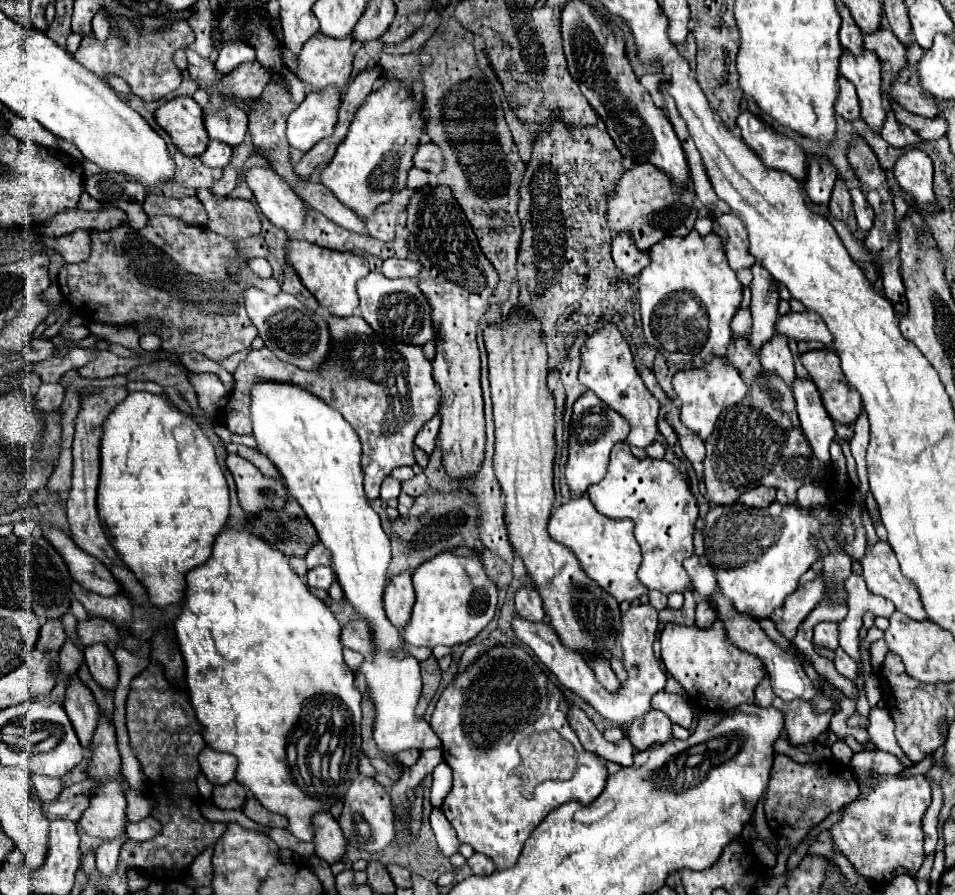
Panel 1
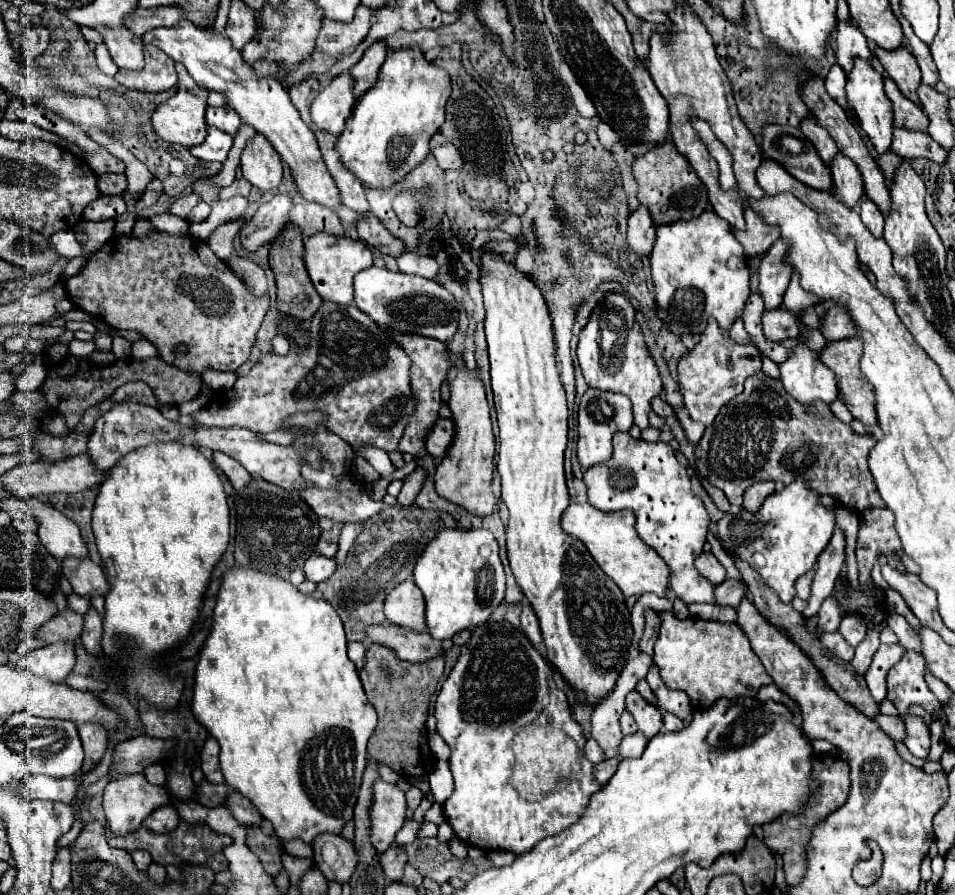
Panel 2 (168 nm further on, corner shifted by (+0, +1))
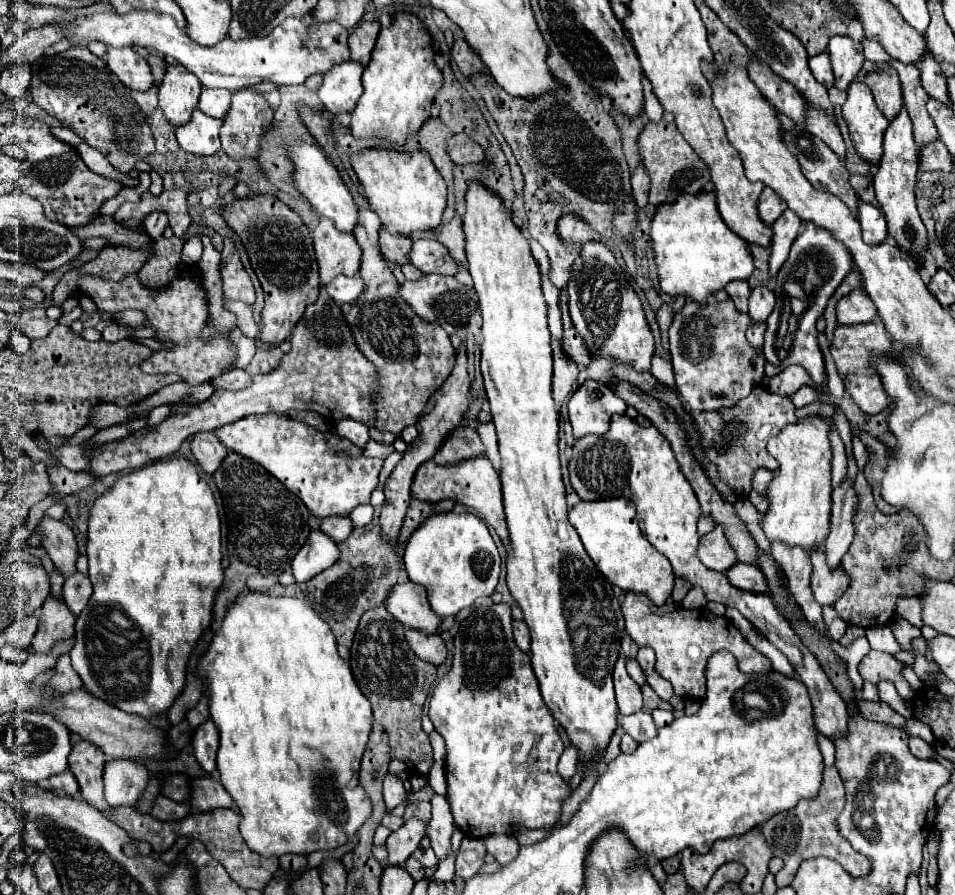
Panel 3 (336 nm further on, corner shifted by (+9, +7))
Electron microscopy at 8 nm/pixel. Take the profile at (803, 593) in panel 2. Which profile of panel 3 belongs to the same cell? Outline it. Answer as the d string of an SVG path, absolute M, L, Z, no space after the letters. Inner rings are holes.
M772 545L772 555L782 565L788 579L788 589L802 607L802 613L808 619L808 623L814 623L820 631L826 631L822 623L822 607L816 605L810 589L812 563L808 553L804 553L802 549L784 549L784 545Z

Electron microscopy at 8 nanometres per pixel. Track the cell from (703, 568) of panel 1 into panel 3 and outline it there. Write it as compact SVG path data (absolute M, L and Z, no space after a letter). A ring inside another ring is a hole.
M716 527L704 537L700 537L700 545L696 553L702 565L712 571L724 573L728 567L736 563L736 555L732 553L732 547L728 545L728 541L724 541L722 529L716 529Z

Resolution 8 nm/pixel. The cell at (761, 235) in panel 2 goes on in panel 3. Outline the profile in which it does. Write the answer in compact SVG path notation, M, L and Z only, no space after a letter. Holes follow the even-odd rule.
M764 187L762 195L758 199L758 217L762 219L762 223L772 225L784 211L786 211L784 201L780 201L780 197L776 197L776 193L772 193L772 189Z

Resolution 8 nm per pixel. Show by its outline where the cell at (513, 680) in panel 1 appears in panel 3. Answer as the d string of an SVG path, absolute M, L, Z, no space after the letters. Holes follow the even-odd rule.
M500 603L480 607L460 623L454 637L452 667L432 691L428 717L446 741L446 797L454 823L464 837L484 839L496 833L518 835L522 829L550 829L558 823L562 805L572 795L572 787L556 769L564 743L558 735L556 721L540 695L530 657L518 649L514 641L508 605ZM536 733L540 733L540 757L536 757L532 765L524 765L524 761L528 761L532 741L536 741Z

